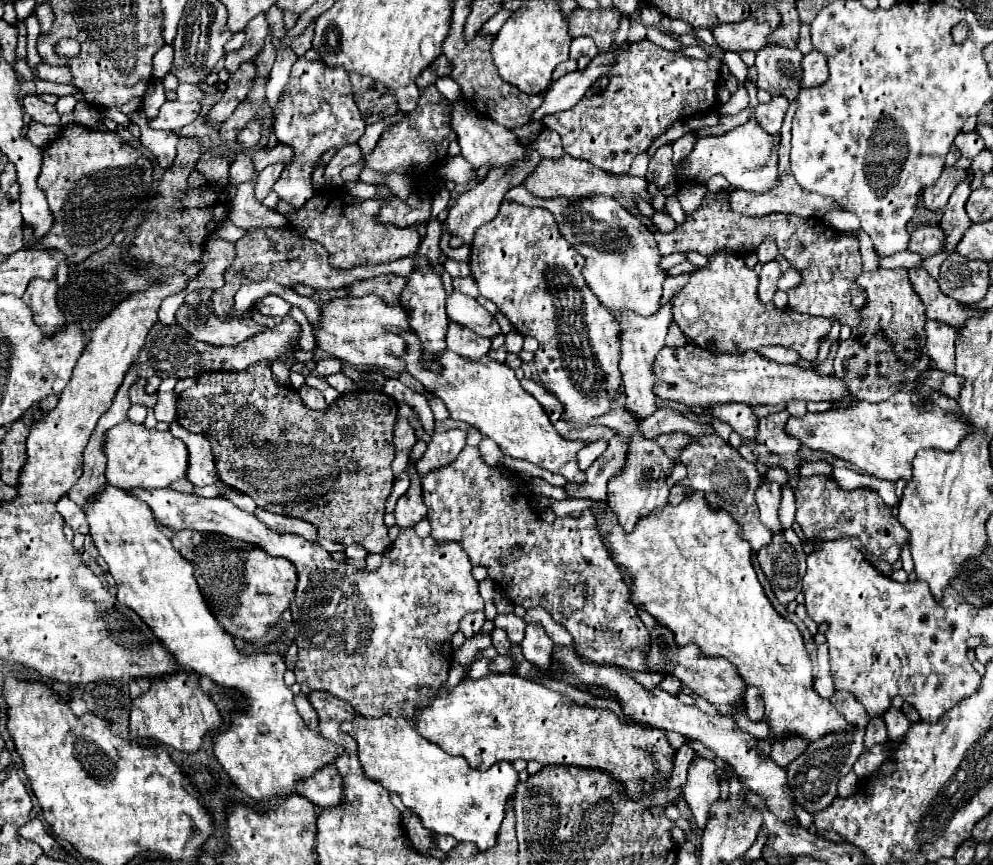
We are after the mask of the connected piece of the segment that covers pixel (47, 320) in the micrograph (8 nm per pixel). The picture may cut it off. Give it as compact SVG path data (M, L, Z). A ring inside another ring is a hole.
M33 279L23 295L23 301L31 307L35 313L35 321L39 321L39 327L53 335L61 329L61 323L65 323L63 313L57 307L57 281L45 281L45 279Z

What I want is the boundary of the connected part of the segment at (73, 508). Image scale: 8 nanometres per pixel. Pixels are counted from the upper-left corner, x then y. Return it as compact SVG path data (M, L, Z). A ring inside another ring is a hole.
M65 495L59 503L57 503L57 511L61 513L61 517L65 519L67 525L77 525L77 523L85 523L85 513L79 511L79 507Z

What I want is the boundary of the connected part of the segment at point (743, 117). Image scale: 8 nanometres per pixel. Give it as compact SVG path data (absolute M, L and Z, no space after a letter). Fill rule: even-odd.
M747 107L747 109L743 109L743 111L737 113L737 115L725 115L725 117L721 117L719 123L717 123L715 127L697 129L695 135L697 135L697 137L705 137L705 135L711 135L711 137L713 137L713 135L723 135L723 133L727 133L727 131L731 131L731 129L735 129L735 127L747 123L751 117L753 117L753 113L751 113L751 109Z

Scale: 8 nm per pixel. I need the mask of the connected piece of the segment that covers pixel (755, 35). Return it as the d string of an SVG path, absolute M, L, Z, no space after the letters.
M765 7L747 19L747 23L729 23L729 25L717 25L711 29L715 45L721 51L733 51L733 53L743 53L743 51L759 51L767 37L777 29L781 21L779 11L775 7Z

